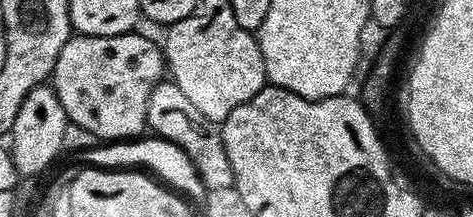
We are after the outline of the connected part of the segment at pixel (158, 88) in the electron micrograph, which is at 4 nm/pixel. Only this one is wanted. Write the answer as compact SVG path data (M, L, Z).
M164 79L153 87L147 108L147 129L156 138L169 140L176 147L183 149L199 173L200 181L206 190L227 191L234 186L233 167L225 151L220 126L201 115L201 111L197 111L197 106L185 96L185 91L181 91L181 87L177 87L174 81Z

